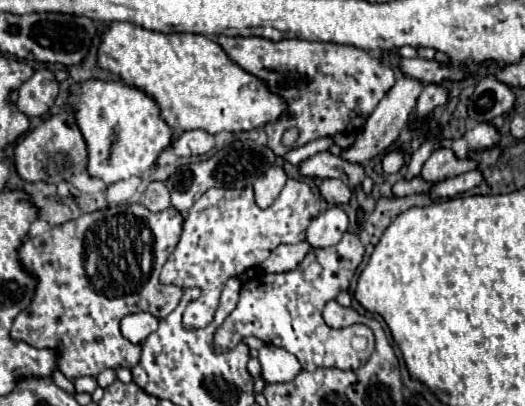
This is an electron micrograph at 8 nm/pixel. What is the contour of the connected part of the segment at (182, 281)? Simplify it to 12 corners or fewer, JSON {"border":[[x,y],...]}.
{"border":[[287,180],[209,188],[185,218],[163,284],[199,288],[187,329],[209,325],[223,284],[305,240],[319,204]]}

